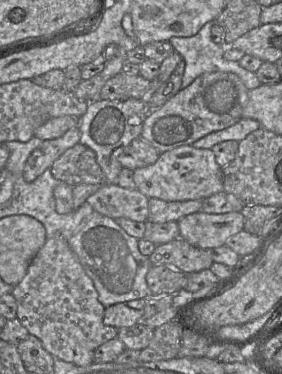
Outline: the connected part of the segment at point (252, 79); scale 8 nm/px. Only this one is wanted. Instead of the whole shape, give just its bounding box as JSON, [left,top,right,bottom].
[168,20,261,91]

